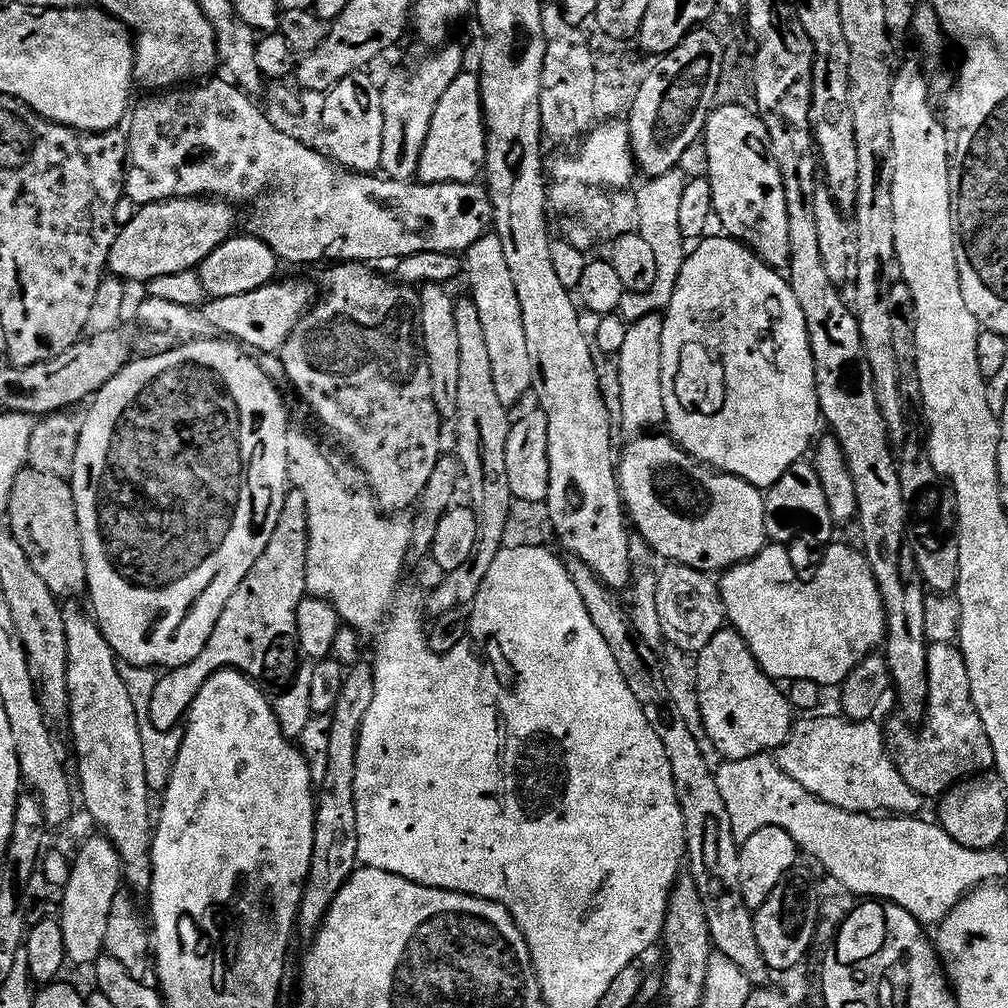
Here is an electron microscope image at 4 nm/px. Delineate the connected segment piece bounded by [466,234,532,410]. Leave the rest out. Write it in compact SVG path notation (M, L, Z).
M494 234L478 238L478 242L468 248L466 276L467 272L472 283L470 298L478 306L482 334L486 334L486 350L490 350L494 387L498 389L498 398L502 398L505 408L515 409L515 404L532 391L530 354L526 354L526 330L522 326L518 290L514 290L514 278L510 278L510 266L506 266L506 254L502 254L502 242Z

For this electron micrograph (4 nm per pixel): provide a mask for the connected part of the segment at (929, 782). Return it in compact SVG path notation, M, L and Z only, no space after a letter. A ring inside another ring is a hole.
M934 644L928 649L928 711L924 713L924 719L919 725L918 731L920 731L920 733L918 733L917 736L912 732L900 732L893 740L891 737L890 744L894 749L894 763L896 769L902 774L906 786L910 786L910 790L914 790L922 797L931 798L931 796L933 796L933 798L939 798L943 796L948 789L956 787L961 780L966 780L969 776L978 776L981 772L991 772L996 767L996 759L994 758L994 750L990 746L990 738L982 726L982 718L977 714L976 707L972 701L972 695L970 694L970 674L966 670L964 656L960 653L960 649L956 644Z

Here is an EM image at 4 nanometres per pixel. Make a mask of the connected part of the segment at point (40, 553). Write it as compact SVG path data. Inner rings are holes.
M24 467L14 482L6 517L12 537L22 546L34 574L50 586L57 598L84 596L88 587L88 571L84 561L84 547L78 526L76 503L71 483L63 476L42 474Z

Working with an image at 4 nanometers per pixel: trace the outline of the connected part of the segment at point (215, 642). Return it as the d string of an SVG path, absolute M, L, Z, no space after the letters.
M292 490L284 497L278 526L274 526L274 535L266 542L262 558L242 578L242 586L230 594L230 602L226 602L226 610L222 610L222 618L218 618L218 626L214 626L214 634L210 634L202 654L181 668L165 671L153 686L146 710L158 730L168 732L187 717L198 690L206 686L215 672L238 671L268 690L283 690L296 679L296 615L307 593L306 556L306 499L302 492Z

